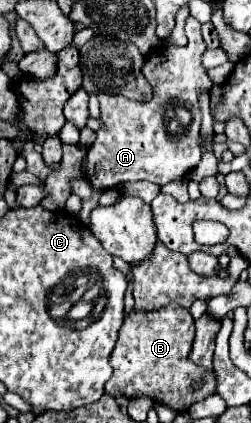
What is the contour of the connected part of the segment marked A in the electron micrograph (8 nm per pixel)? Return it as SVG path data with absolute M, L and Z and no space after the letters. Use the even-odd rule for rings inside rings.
M194 18L186 20L188 44L178 48L162 48L160 52L148 56L142 74L154 90L154 98L148 102L128 100L116 94L98 94L100 100L100 120L102 128L96 132L94 144L86 154L86 174L92 188L90 198L82 198L80 222L90 226L90 212L98 206L98 198L108 188L116 188L124 182L148 180L164 186L172 180L184 178L200 162L200 108L198 108L198 88L212 88L212 80L206 76L200 64L206 44L200 34L200 22Z

